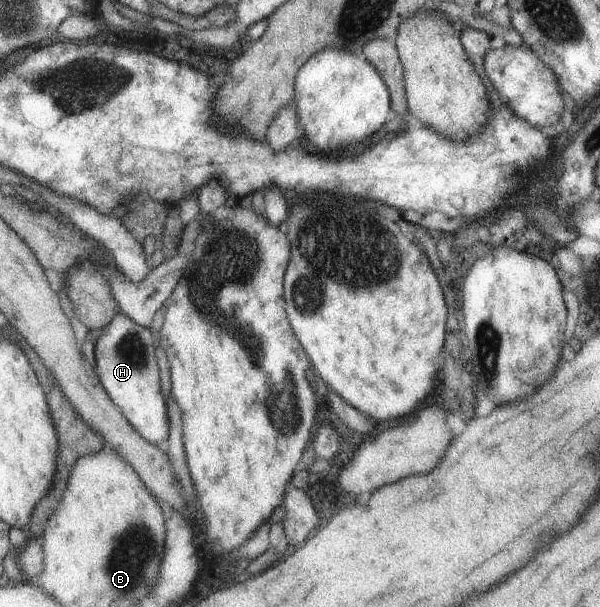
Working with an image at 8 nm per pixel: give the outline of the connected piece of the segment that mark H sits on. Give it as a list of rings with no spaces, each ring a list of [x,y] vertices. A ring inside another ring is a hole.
[[[117,313],[99,332],[94,344],[94,372],[113,404],[125,420],[149,444],[164,447],[168,440],[166,401],[161,394],[159,366],[153,353],[153,341],[148,327],[135,324],[123,313]]]

